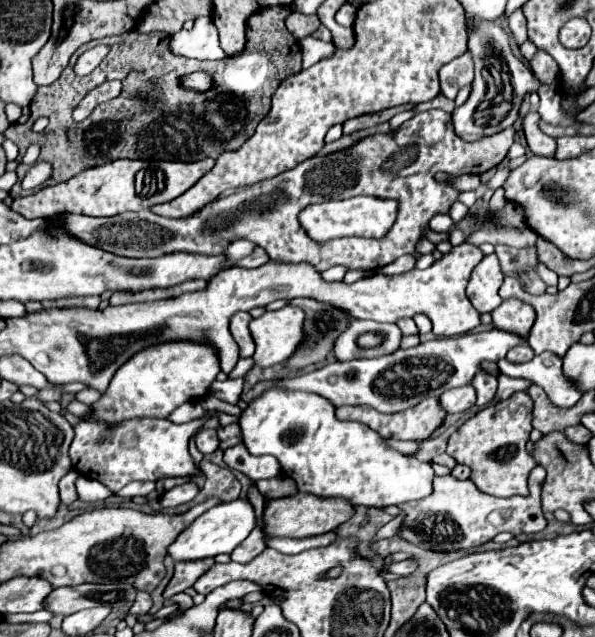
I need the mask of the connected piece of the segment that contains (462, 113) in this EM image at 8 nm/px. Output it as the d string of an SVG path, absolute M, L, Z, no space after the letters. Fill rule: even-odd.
M481 21L469 33L469 49L475 61L475 79L471 83L469 99L453 111L455 133L465 141L477 141L485 135L499 133L515 123L523 99L537 93L541 81L535 79L527 63L513 55L511 33L497 21Z

